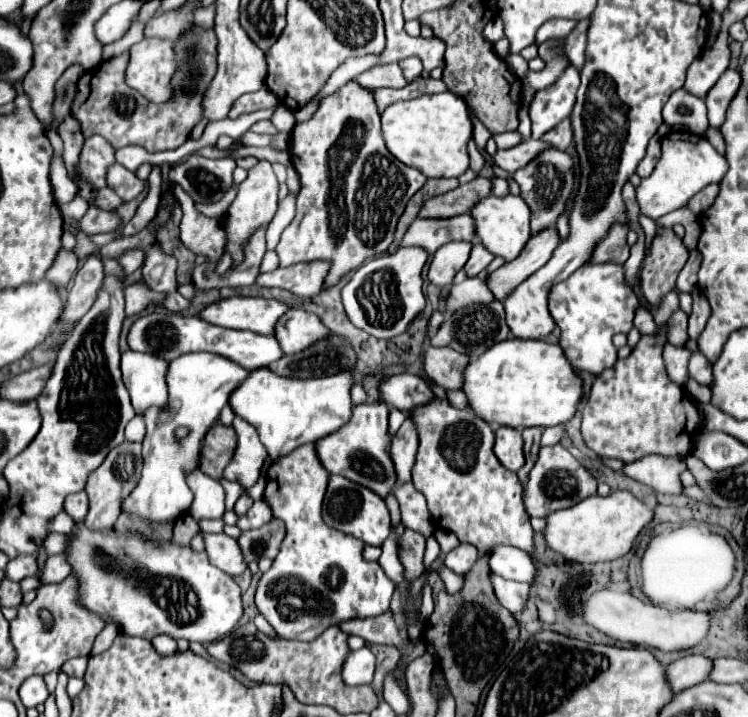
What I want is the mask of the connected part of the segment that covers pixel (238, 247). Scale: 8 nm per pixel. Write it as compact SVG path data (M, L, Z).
M258 161L256 167L252 167L248 171L246 181L242 181L238 185L238 195L232 201L230 209L228 209L228 219L224 219L224 231L226 231L226 245L224 251L232 257L232 267L240 265L244 261L244 247L248 245L248 239L252 237L252 233L256 229L260 229L262 225L266 225L274 213L276 213L276 203L278 203L278 179L272 171L272 163L270 161Z

